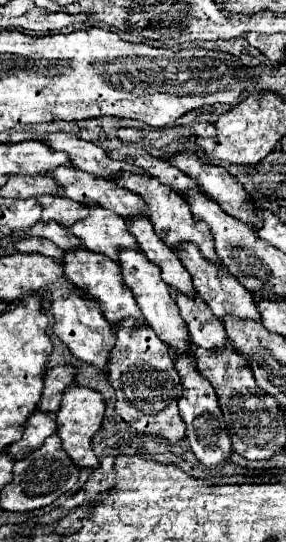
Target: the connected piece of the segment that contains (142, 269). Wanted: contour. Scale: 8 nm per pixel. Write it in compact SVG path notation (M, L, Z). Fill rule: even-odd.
M119 250L119 266L121 266L121 274L123 274L123 284L125 284L125 288L129 288L133 292L133 296L137 300L137 306L139 306L145 322L153 328L153 332L173 352L183 352L187 348L189 330L187 330L183 318L179 316L177 304L173 302L173 298L169 294L169 286L161 280L159 266L155 266L153 262L149 262L145 258L145 254L141 254L141 250Z

